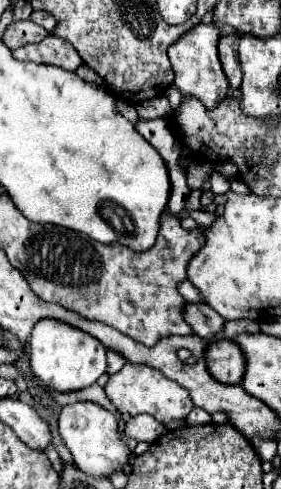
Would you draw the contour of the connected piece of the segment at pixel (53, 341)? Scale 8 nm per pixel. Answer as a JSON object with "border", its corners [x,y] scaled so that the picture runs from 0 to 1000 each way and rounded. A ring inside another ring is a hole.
{"border":[[[146,654],[103,687],[103,732],[117,769],[203,802],[267,802],[317,793],[374,761],[374,712],[331,687],[203,654]]]}

